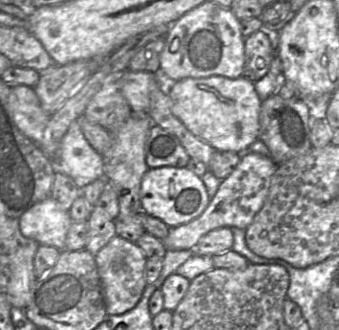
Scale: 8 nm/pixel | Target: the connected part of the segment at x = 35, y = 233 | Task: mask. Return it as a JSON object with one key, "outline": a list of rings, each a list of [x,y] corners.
{"outline":[[[51,196],[26,210],[20,217],[20,230],[39,245],[65,250],[66,236],[72,219]]]}

